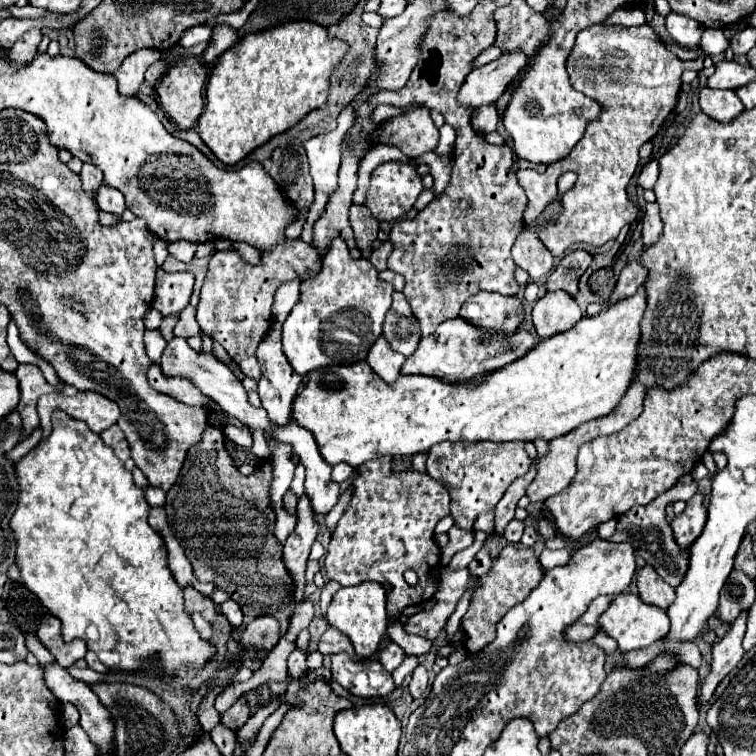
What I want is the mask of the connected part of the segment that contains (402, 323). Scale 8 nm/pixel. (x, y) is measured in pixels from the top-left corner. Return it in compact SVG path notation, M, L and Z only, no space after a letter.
M397 291L393 293L393 305L387 313L383 335L387 337L391 349L403 353L405 357L409 357L421 341L419 323L415 321L403 293L397 293Z

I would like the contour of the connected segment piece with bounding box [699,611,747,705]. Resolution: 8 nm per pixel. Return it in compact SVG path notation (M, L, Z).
M743 611L731 625L729 631L713 645L713 661L711 661L711 673L703 679L701 687L701 697L699 705L707 703L715 691L715 687L721 683L721 679L737 667L741 657L745 655L743 651L743 633L747 629L747 611Z

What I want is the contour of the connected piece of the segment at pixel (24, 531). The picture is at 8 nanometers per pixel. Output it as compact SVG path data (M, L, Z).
M57 409L53 413L53 431L51 431L51 435L47 439L41 439L35 449L31 449L25 457L15 461L15 477L19 481L19 499L17 499L17 511L9 521L11 531L15 533L15 539L17 539L15 563L21 571L21 579L29 587L29 591L41 601L43 607L47 607L55 617L59 617L63 621L63 639L65 641L83 639L87 643L87 647L91 651L95 651L95 655L101 659L101 663L105 663L109 669L119 669L119 671L143 669L143 661L153 653L161 655L161 661L159 661L155 671L159 671L163 675L169 675L169 677L173 677L175 673L181 675L189 667L191 669L201 669L207 663L207 659L211 659L215 649L199 637L199 633L193 627L191 617L183 611L183 593L181 593L181 587L175 583L175 579L173 579L173 575L167 567L167 551L163 547L163 541L157 535L157 531L147 523L149 503L145 501L143 491L133 483L131 471L127 471L123 461L119 461L115 457L115 451L109 445L103 443L101 435L93 433L83 421L67 417L67 413Z

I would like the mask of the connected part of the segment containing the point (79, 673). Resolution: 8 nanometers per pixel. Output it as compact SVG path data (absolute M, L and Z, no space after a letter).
M73 665L73 667L69 667L67 671L69 671L69 673L71 673L75 679L80 679L87 684L102 682L105 681L105 679L108 677L107 674L100 674L94 670L91 670L90 668L77 669L75 665Z

